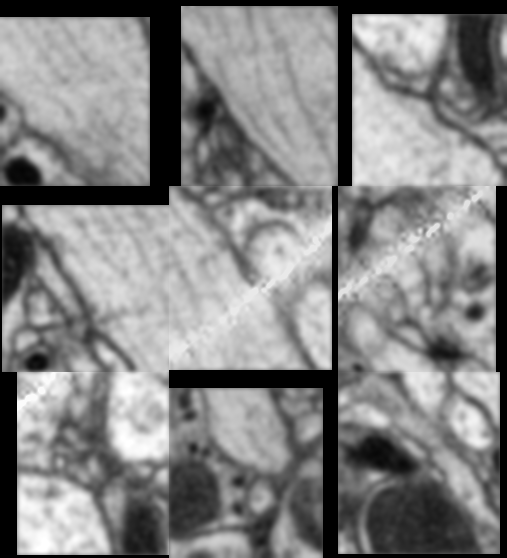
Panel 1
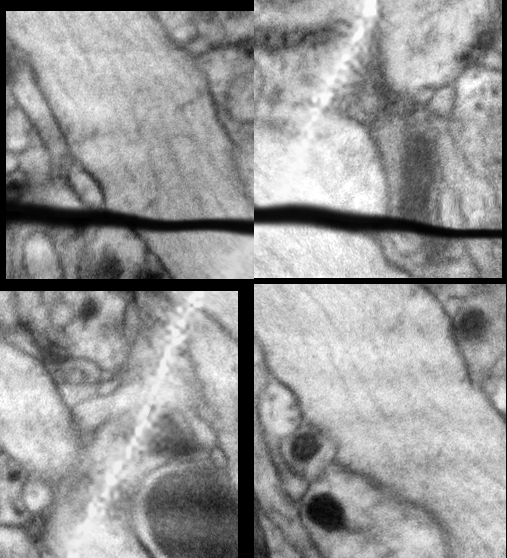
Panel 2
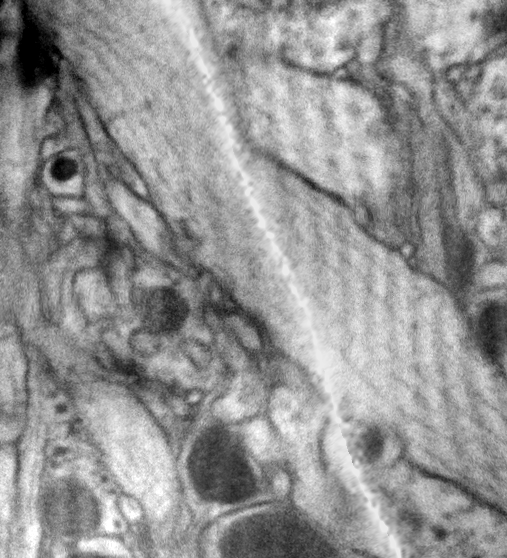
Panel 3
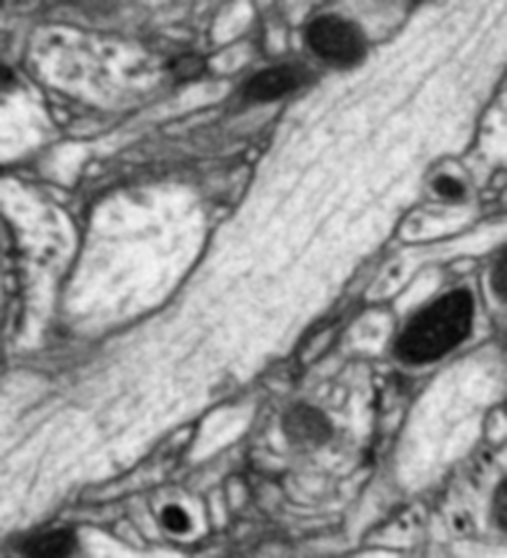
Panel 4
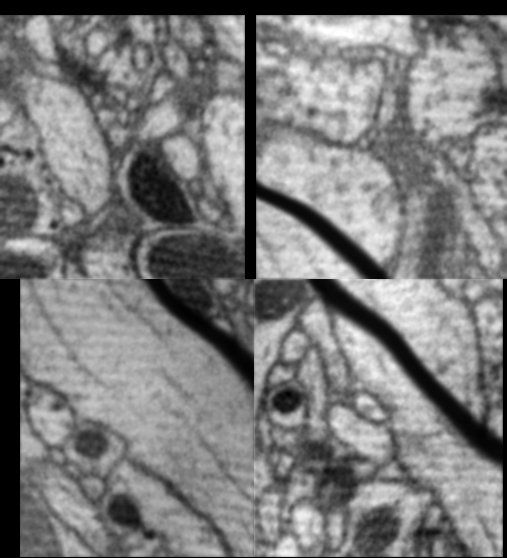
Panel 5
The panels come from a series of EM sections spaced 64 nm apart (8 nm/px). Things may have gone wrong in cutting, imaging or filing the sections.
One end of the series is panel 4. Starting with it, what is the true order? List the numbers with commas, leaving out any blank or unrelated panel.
4, 3, 5, 2, 1

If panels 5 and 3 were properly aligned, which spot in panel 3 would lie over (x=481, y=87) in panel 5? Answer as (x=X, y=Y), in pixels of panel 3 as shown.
(x=488, y=4)

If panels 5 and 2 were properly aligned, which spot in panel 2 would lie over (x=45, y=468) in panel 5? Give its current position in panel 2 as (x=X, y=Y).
(x=259, y=465)

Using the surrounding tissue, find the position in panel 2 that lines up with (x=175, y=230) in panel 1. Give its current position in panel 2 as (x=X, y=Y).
(x=157, y=77)

